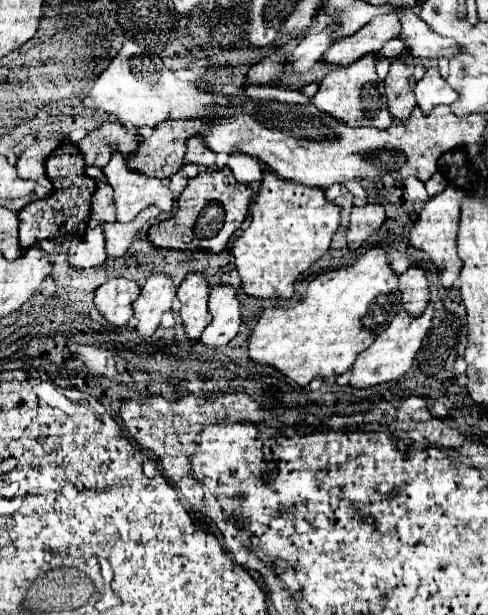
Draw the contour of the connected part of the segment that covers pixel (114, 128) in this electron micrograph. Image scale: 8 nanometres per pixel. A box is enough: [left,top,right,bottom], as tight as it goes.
[79,123,139,167]

